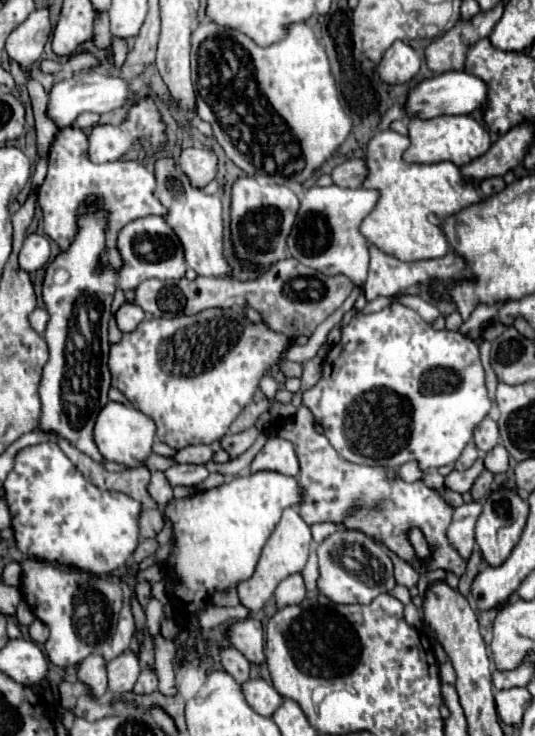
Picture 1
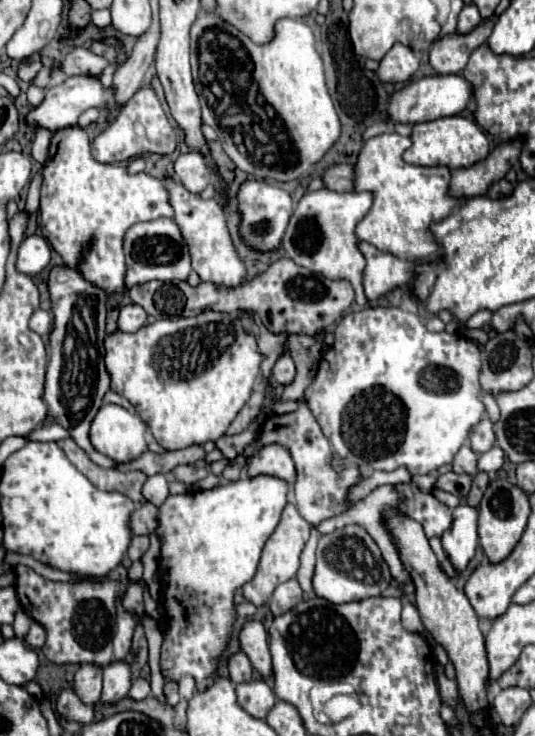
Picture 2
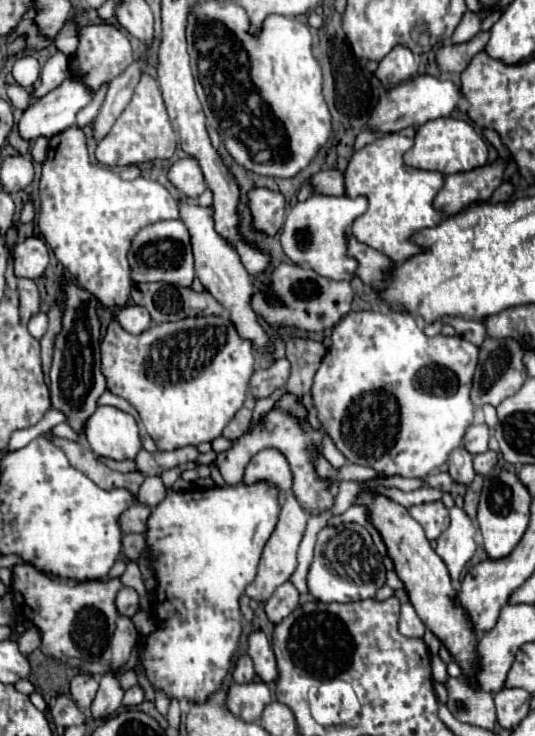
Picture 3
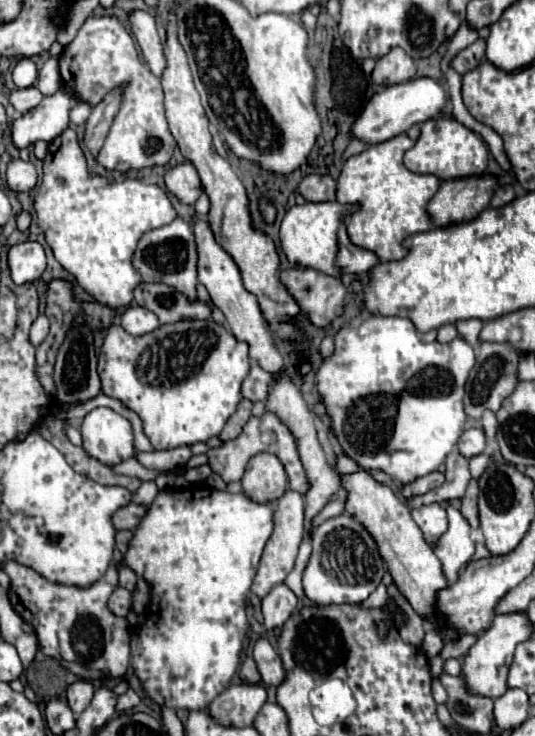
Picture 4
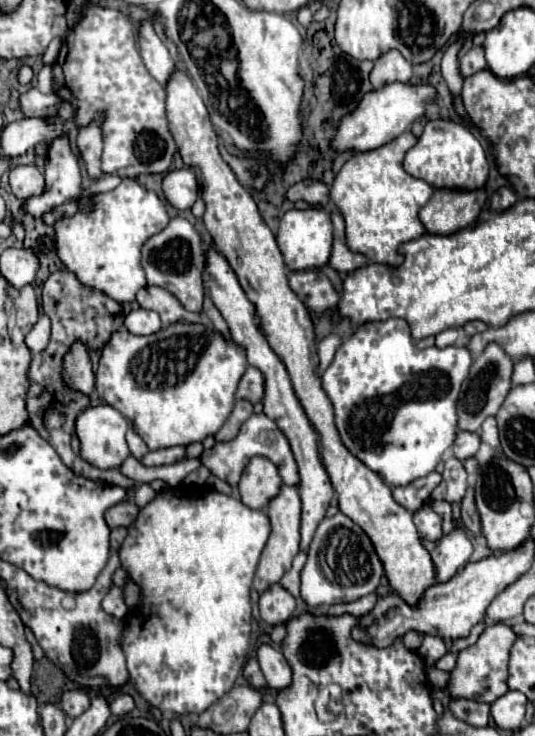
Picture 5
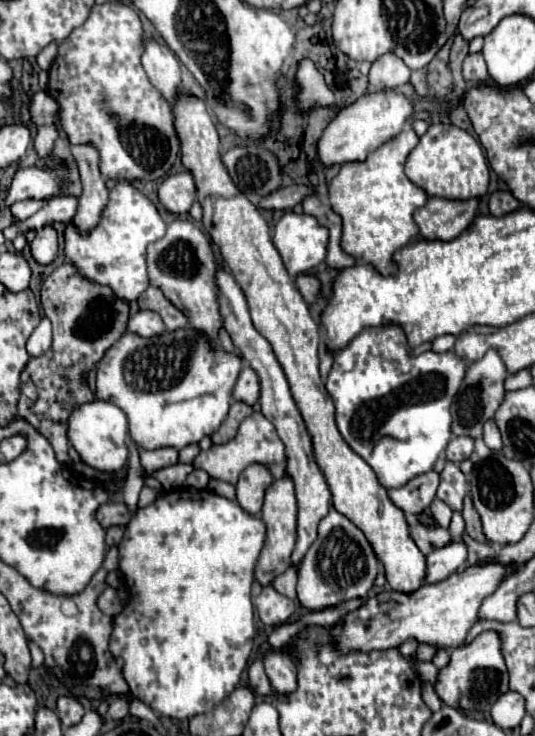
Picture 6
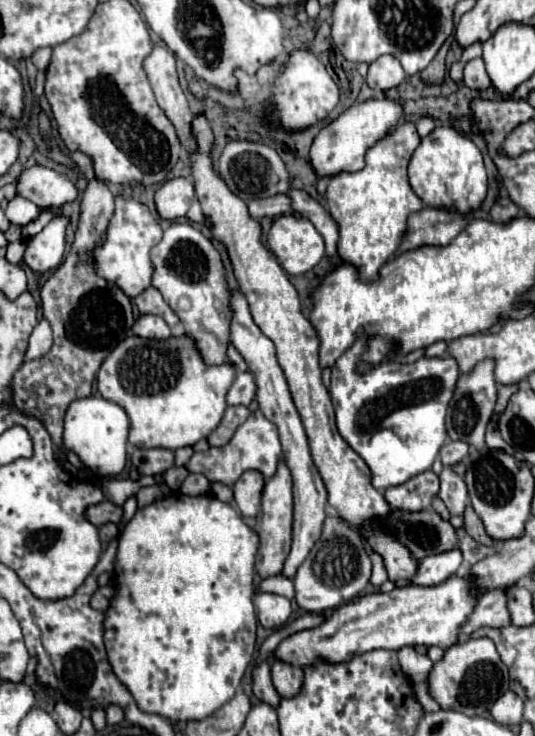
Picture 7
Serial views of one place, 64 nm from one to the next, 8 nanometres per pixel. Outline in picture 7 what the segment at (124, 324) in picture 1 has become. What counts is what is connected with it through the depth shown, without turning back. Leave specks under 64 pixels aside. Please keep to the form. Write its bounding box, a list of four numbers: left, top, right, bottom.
[132,314,172,340]

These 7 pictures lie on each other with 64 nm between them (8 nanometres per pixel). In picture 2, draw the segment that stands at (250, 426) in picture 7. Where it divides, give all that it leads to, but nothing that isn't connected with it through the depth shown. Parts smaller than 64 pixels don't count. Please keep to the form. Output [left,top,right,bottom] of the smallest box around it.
[222,402,368,526]

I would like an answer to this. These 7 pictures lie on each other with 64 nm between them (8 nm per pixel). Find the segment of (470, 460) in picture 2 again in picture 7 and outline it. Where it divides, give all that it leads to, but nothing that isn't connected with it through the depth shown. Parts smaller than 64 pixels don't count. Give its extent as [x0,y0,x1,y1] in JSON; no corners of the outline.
[440,466,468,516]

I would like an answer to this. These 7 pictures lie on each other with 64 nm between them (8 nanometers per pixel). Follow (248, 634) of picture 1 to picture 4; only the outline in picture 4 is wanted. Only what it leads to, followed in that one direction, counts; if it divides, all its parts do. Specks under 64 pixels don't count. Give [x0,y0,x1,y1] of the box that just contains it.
[252,638,284,686]

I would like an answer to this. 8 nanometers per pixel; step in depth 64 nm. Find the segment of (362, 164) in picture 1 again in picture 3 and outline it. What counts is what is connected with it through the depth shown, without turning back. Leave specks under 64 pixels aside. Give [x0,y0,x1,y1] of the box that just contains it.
[312,170,344,196]

